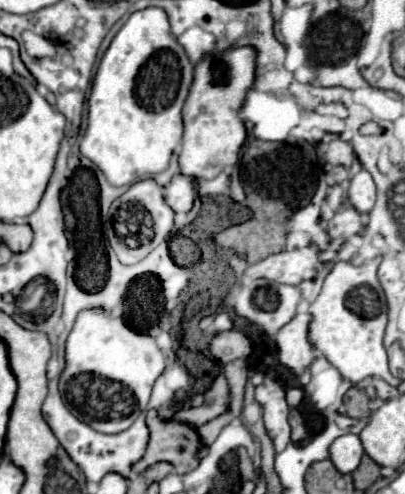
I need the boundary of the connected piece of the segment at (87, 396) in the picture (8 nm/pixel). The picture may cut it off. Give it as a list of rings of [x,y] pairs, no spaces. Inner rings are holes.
[[[83,310],[77,316],[75,326],[67,338],[65,358],[67,366],[59,378],[59,392],[63,402],[75,418],[103,434],[123,432],[137,420],[137,416],[147,408],[151,388],[165,366],[165,356],[151,336],[129,330],[121,318],[111,318],[103,310]]]

